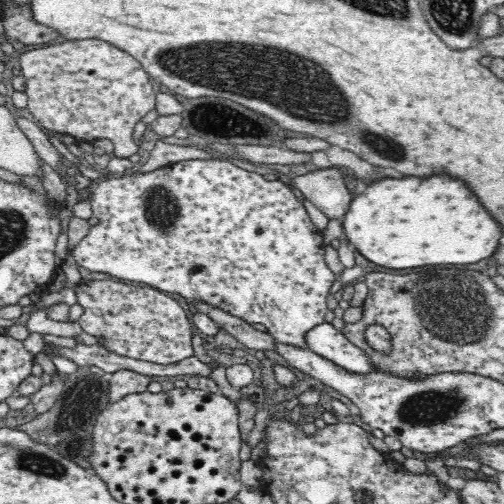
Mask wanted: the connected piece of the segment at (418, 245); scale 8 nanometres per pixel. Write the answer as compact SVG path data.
M408 176L406 180L402 178L390 178L384 177L384 180L375 180L368 184L363 192L356 195L351 200L350 208L343 216L343 227L347 240L349 240L353 250L361 252L371 263L379 264L386 268L418 268L418 266L434 266L434 264L476 264L480 260L490 261L492 254L494 254L500 244L498 240L502 236L503 228L500 228L500 224L490 216L490 212L478 202L478 196L458 178L452 178L452 176L428 176L428 178L416 178L416 176Z

